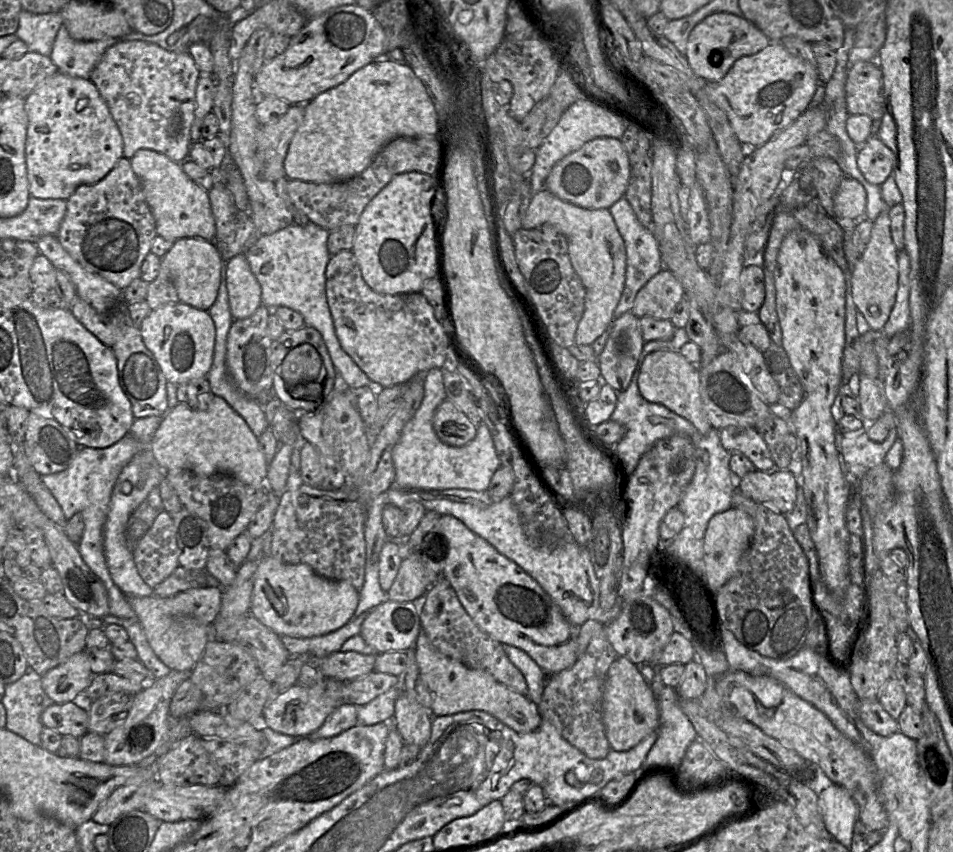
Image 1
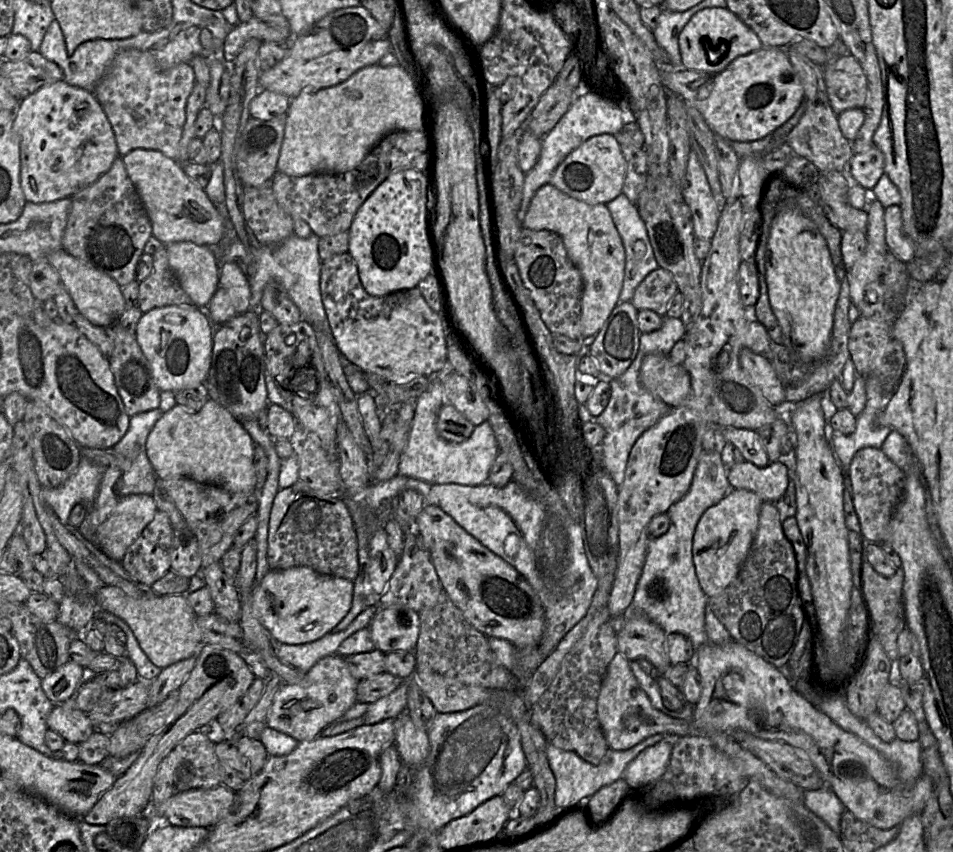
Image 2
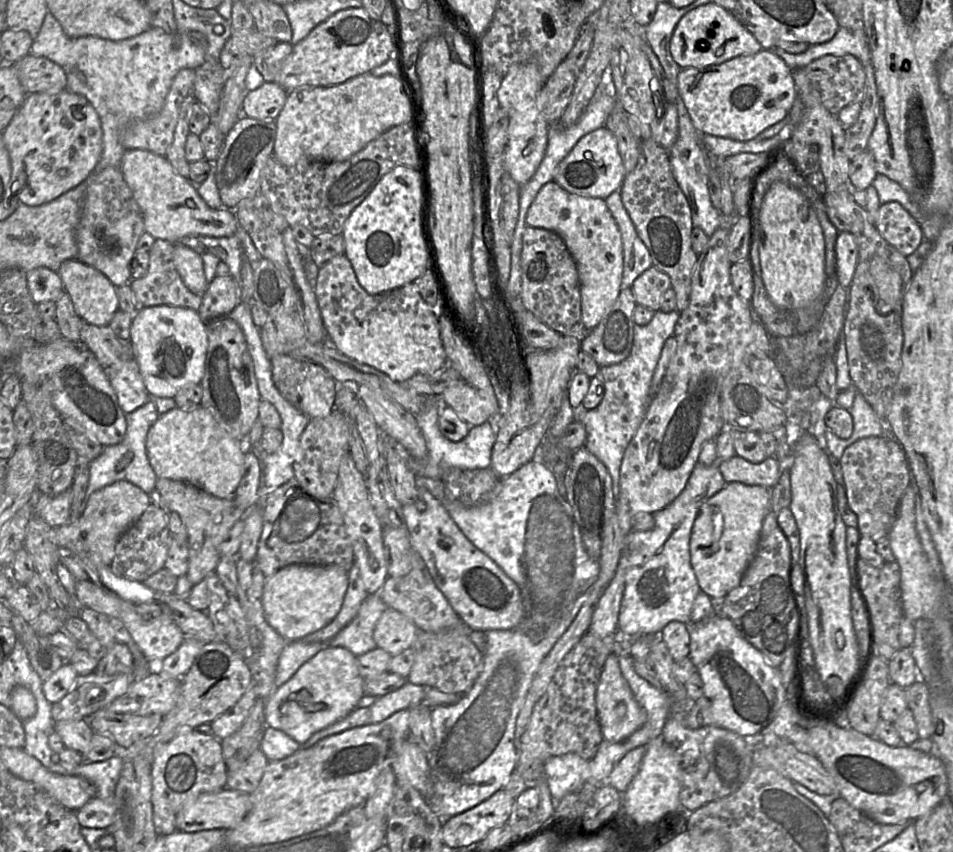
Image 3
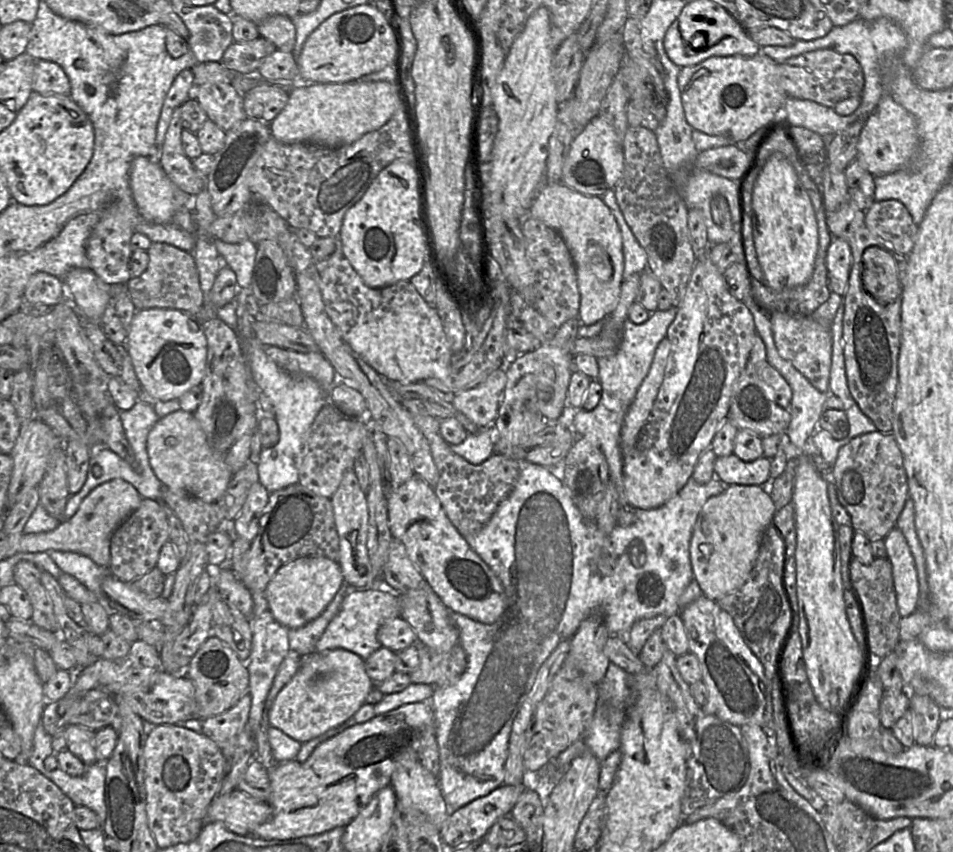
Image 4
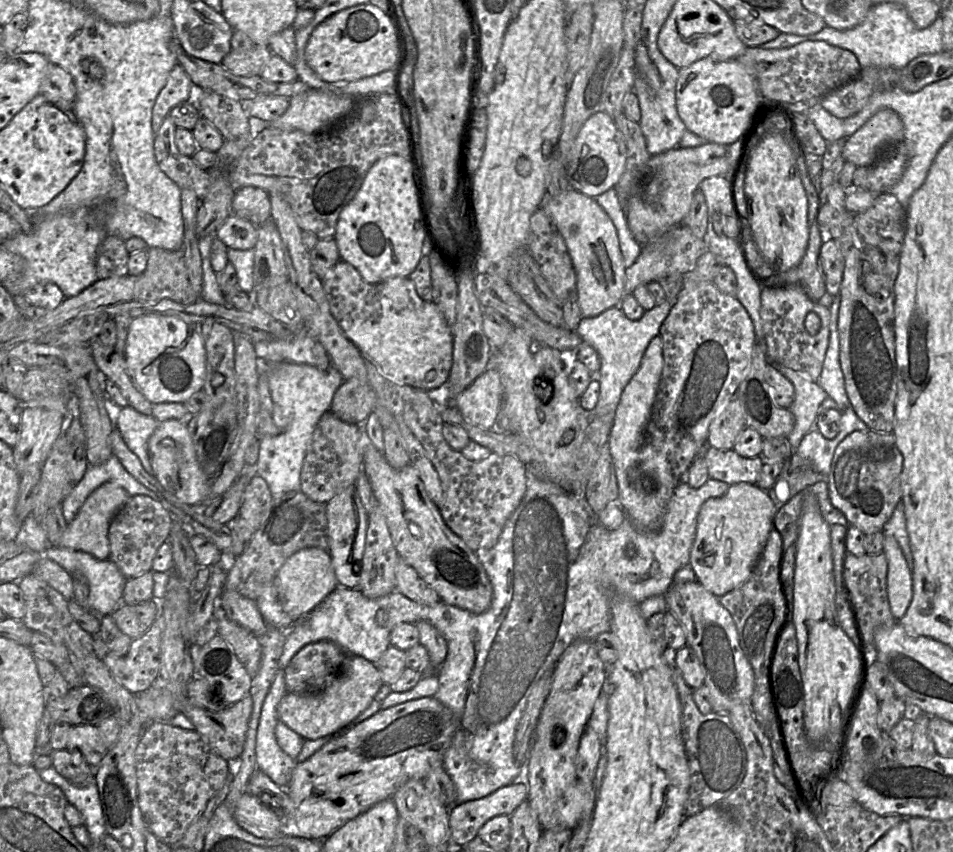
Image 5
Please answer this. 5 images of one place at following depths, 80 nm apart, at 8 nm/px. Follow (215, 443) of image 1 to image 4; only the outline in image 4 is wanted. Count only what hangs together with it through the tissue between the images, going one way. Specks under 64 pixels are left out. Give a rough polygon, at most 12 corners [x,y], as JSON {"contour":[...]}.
{"contour":[[194,413],[159,418],[147,438],[162,485],[206,503],[233,473]]}

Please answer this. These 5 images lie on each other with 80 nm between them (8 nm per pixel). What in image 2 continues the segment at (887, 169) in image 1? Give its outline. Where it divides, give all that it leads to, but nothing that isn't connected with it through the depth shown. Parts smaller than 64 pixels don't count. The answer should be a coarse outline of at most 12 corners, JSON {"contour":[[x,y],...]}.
{"contour":[[872,145],[850,161],[854,182],[873,189],[884,170],[883,152]]}

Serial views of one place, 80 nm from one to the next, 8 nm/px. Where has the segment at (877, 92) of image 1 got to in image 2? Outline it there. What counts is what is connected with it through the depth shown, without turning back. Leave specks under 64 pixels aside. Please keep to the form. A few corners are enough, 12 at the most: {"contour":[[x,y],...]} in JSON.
{"contour":[[850,55],[823,66],[829,102],[839,115],[863,108],[867,78]]}

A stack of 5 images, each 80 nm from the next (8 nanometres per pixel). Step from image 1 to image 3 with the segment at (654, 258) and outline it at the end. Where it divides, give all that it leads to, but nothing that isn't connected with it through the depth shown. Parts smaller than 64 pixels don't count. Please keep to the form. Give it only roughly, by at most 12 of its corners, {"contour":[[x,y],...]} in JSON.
{"contour":[[620,188],[605,199],[622,237],[621,289],[652,267]]}

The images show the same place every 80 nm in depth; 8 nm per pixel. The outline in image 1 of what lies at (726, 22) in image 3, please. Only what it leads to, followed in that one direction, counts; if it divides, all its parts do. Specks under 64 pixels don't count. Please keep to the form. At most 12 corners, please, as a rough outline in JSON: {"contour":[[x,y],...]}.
{"contour":[[718,12],[692,29],[685,57],[717,82],[769,38],[746,18]]}

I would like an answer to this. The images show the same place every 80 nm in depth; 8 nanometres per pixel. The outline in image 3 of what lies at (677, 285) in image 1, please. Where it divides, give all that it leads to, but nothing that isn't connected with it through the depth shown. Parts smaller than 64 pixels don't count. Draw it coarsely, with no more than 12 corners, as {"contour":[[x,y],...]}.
{"contour":[[654,266],[632,285],[636,303],[655,312],[670,277]]}

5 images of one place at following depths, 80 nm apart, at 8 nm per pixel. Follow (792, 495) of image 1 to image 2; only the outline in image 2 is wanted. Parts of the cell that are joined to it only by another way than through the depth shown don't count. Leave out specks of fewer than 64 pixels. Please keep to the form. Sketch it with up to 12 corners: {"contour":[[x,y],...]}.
{"contour":[[749,461],[727,468],[733,489],[777,501],[789,483],[779,461]]}

